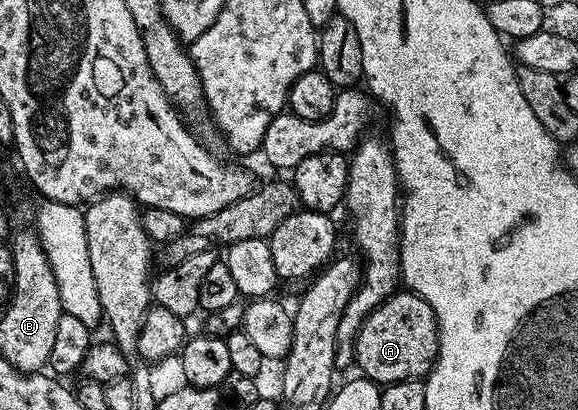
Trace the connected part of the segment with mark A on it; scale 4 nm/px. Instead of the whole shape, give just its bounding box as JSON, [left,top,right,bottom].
[354,290,439,386]

